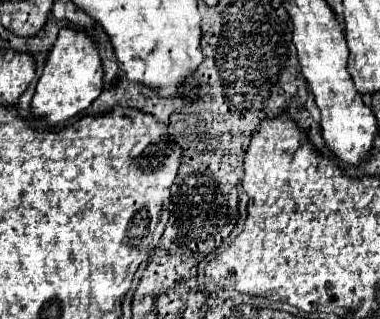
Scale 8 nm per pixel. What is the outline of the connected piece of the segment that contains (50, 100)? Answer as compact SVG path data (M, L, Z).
M61 28L57 42L49 52L47 64L37 82L37 90L31 102L35 116L39 116L49 126L57 126L73 118L81 110L89 108L91 102L101 94L101 90L103 90L103 68L95 42L85 32Z

